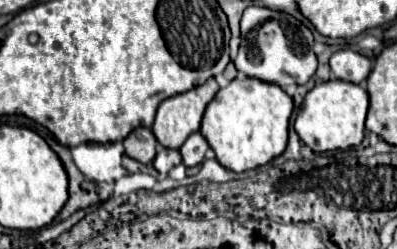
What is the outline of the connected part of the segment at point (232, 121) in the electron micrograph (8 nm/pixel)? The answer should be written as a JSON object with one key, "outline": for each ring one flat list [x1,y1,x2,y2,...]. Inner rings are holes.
{"outline":[[237,76,209,102,201,124,201,134,223,168,245,172,263,166,283,154,287,146,291,114,293,100,279,86,255,78]]}

